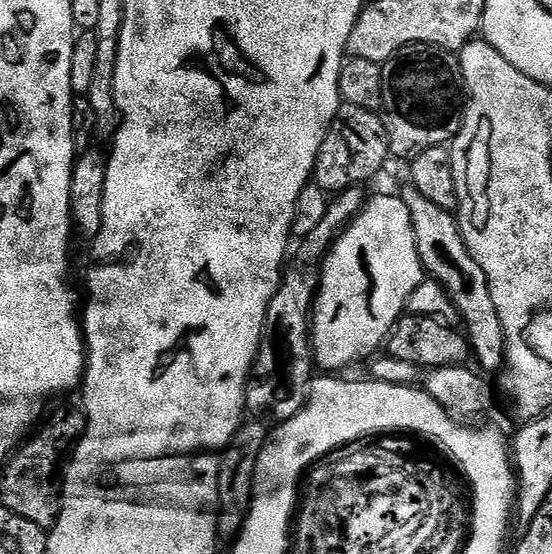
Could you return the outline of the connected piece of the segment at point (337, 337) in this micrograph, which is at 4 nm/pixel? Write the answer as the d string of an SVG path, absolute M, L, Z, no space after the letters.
M394 195L394 197L374 197L371 196L367 200L364 208L354 217L354 220L347 225L344 232L340 234L338 240L335 241L329 253L326 254L324 260L320 265L320 280L318 282L318 295L314 298L314 307L312 310L312 348L317 364L322 365L323 370L326 371L342 371L345 365L354 365L357 361L362 361L365 357L373 355L377 349L381 350L385 346L386 338L389 337L392 327L400 318L407 312L410 296L412 291L416 291L416 287L420 287L420 283L424 279L424 270L422 268L422 260L418 254L416 247L416 239L412 231L412 219L410 212L406 206L406 202L402 200L401 196Z

